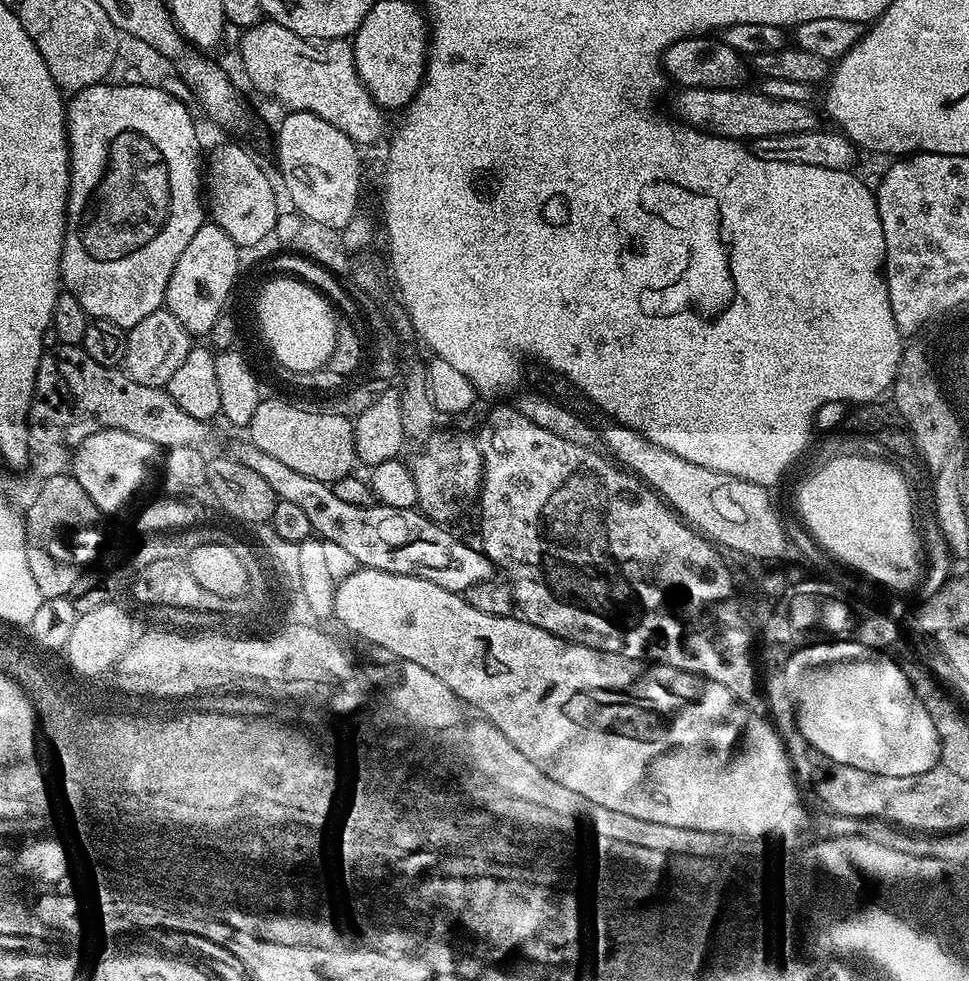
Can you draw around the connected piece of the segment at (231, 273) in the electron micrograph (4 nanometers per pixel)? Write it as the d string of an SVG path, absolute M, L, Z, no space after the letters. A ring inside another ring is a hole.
M205 222L198 234L190 238L186 250L182 250L182 258L178 258L174 274L170 274L164 303L168 312L174 314L174 318L178 318L178 322L182 322L182 326L193 337L207 337L218 316L226 311L227 304L224 303L236 284L236 275L242 272L239 250L240 246L213 222Z

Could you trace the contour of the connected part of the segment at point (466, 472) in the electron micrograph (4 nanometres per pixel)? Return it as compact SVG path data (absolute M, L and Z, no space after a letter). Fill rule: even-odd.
M436 430L427 444L410 460L412 477L418 486L416 503L419 511L437 522L449 522L460 512L468 499L479 493L484 482L484 455L475 435Z

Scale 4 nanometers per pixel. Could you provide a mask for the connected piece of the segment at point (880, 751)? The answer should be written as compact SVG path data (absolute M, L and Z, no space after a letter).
M836 638L831 641L833 644L820 644L813 642L800 648L793 654L789 661L785 664L784 690L790 701L791 707L795 713L795 727L798 729L799 735L806 738L807 744L817 752L826 754L826 758L830 758L839 764L846 766L854 766L858 770L873 771L874 774L882 775L914 775L922 774L924 771L933 767L940 759L940 739L938 732L934 726L934 722L930 718L930 714L926 710L923 702L914 694L914 690L910 686L910 682L906 678L903 667L899 663L895 664L888 654L883 651L876 651L872 648L859 644L854 639Z

